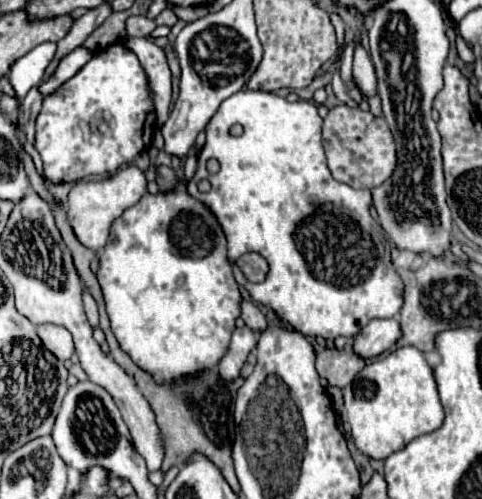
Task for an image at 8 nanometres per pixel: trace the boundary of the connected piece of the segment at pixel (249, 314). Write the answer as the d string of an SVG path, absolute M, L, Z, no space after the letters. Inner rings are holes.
M243 301L243 311L241 311L243 321L247 323L247 327L251 327L257 333L263 333L269 327L267 317L251 303L251 301Z

